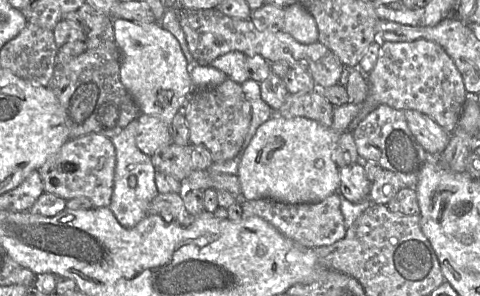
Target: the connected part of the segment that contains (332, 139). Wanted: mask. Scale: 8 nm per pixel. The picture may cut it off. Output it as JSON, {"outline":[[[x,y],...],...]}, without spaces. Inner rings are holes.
{"outline":[[[272,116],[256,130],[239,163],[237,177],[246,200],[272,199],[287,204],[319,203],[339,191],[334,151],[340,134],[304,118]]]}

